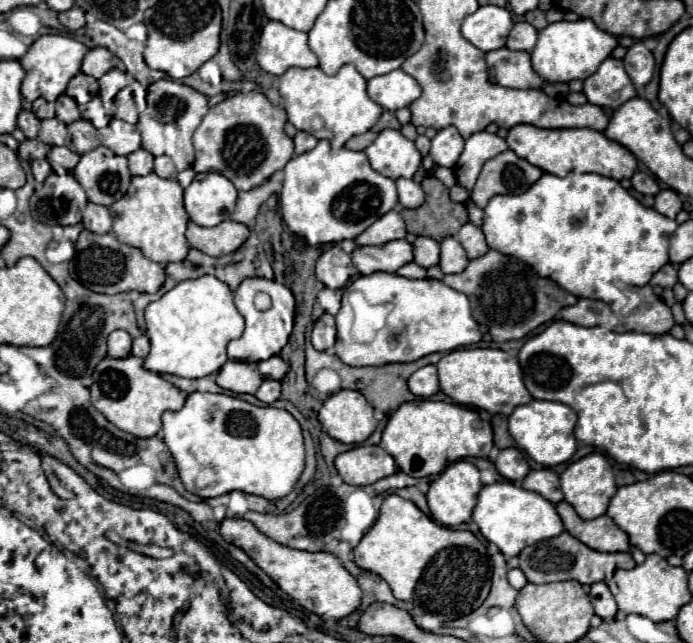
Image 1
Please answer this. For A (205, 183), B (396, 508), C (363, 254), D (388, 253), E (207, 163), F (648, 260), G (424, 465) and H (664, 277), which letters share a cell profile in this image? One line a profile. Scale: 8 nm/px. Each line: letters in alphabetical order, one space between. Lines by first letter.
A
B
C D
E
F
G
H

